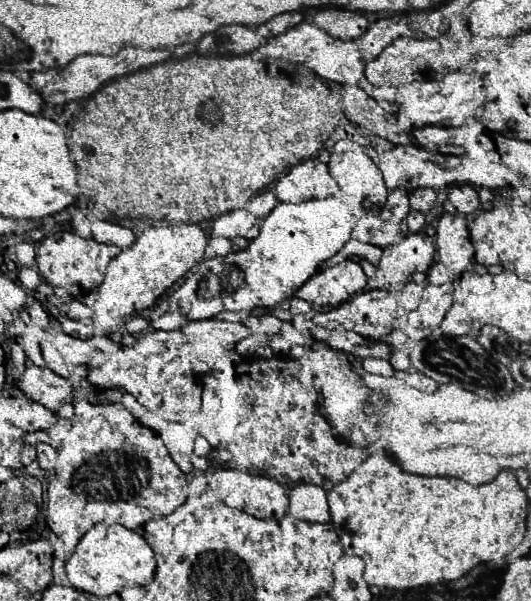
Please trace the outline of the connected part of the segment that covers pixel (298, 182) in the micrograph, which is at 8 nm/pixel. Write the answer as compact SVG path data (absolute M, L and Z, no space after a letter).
M304 160L280 178L274 194L282 202L300 202L308 198L342 198L342 190L330 176L330 170L320 160Z

